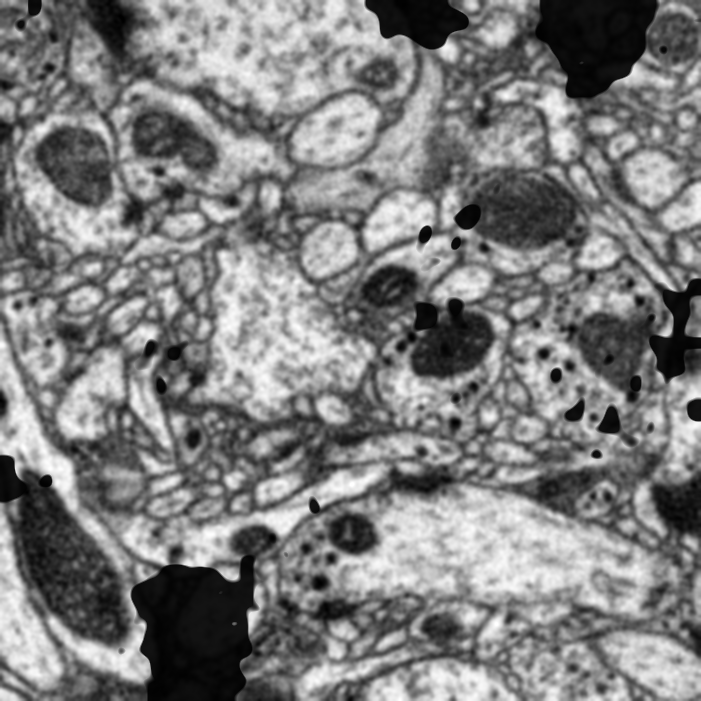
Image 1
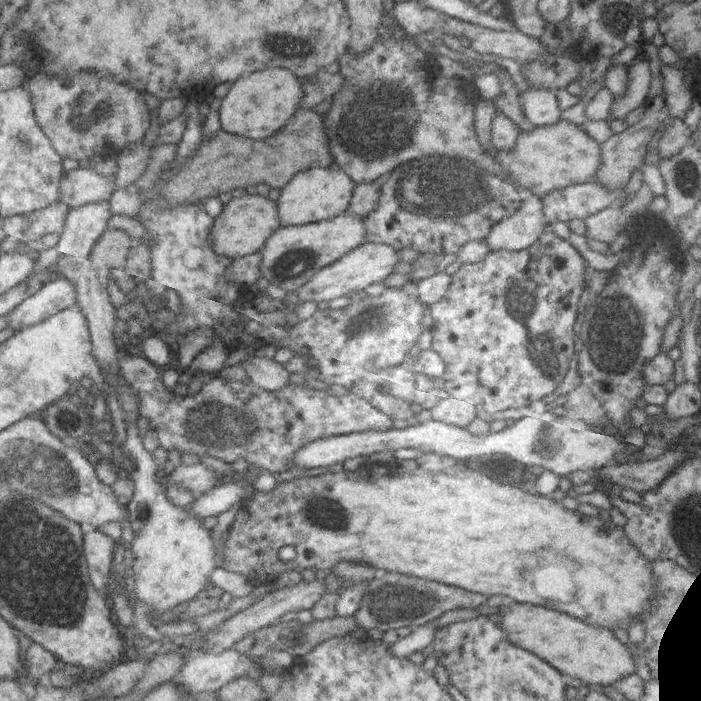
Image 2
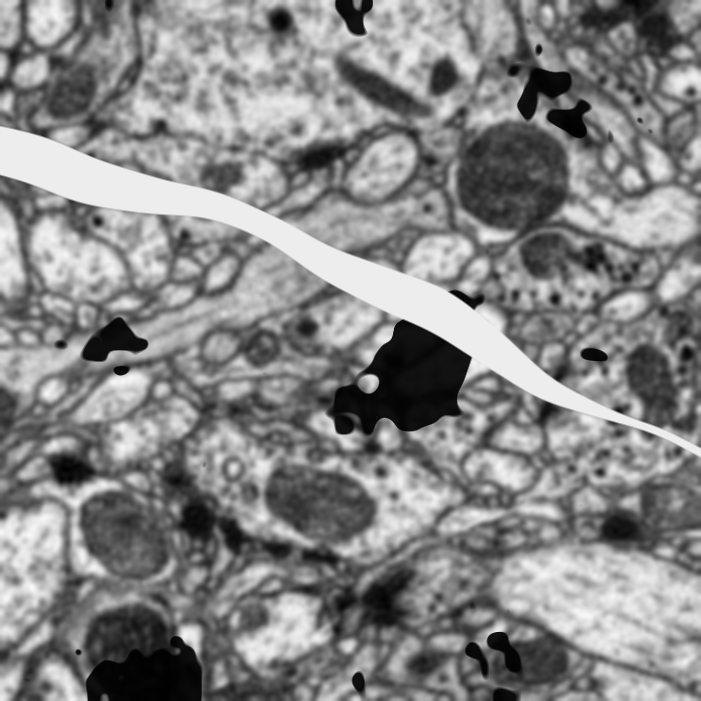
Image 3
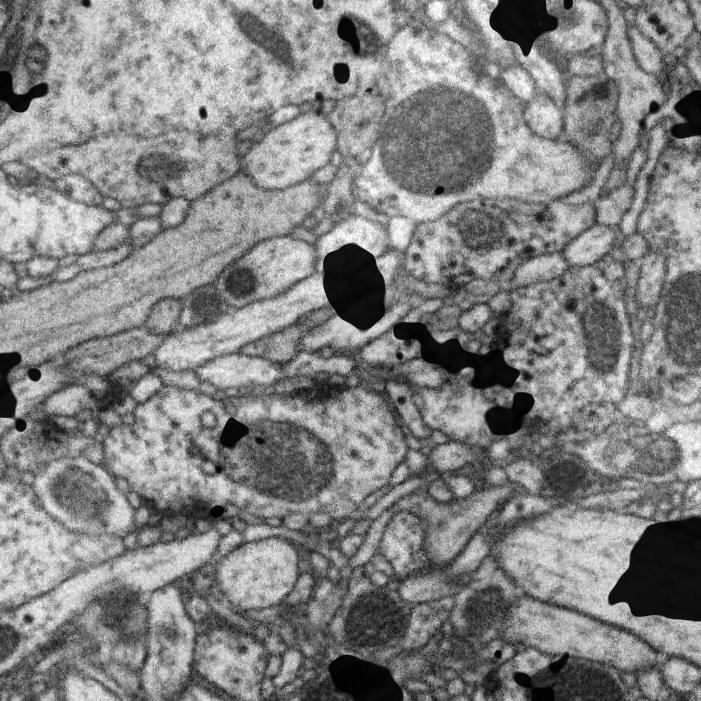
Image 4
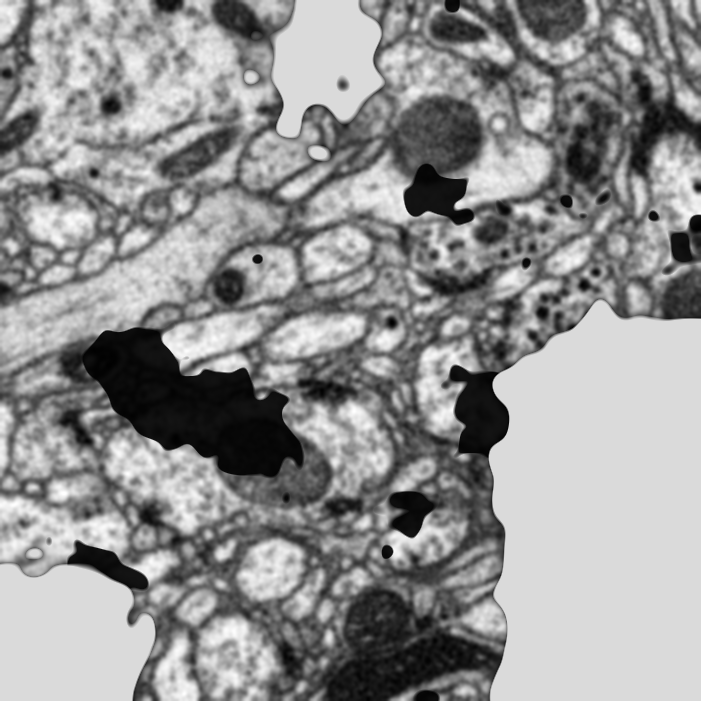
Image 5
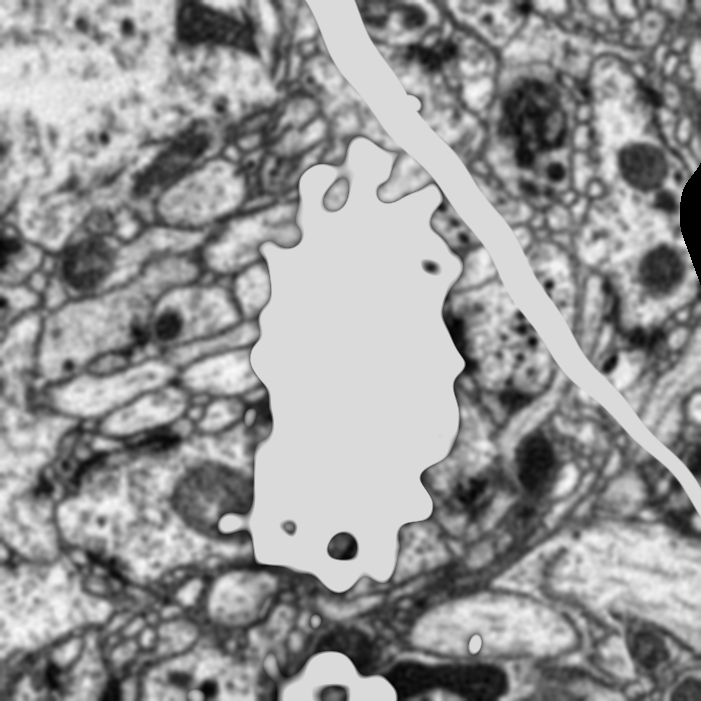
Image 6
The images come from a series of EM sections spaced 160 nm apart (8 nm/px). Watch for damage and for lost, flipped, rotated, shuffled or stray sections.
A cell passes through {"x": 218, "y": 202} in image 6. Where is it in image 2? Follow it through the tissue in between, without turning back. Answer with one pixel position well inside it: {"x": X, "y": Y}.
{"x": 257, "y": 105}

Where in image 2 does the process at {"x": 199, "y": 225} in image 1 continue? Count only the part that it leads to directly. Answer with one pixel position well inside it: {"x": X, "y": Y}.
{"x": 82, "y": 186}

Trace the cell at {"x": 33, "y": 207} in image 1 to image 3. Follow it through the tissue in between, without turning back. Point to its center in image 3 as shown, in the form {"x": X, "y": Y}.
{"x": 142, "y": 235}

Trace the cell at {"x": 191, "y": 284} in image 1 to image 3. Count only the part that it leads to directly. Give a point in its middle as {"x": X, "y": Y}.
{"x": 219, "y": 348}

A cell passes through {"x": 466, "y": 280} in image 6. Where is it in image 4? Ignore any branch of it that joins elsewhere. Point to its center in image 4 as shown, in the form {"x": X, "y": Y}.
{"x": 589, "y": 248}

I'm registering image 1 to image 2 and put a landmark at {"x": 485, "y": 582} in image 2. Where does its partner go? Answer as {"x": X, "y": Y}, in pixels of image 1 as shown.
{"x": 546, "y": 600}

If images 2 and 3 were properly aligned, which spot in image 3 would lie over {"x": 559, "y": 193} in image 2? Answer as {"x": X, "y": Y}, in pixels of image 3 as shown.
{"x": 693, "y": 260}

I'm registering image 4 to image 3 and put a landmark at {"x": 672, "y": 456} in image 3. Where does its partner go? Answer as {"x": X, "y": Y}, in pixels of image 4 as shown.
{"x": 604, "y": 405}

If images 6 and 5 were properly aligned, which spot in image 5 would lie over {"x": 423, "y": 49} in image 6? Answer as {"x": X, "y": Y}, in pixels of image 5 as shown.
{"x": 479, "y": 66}

